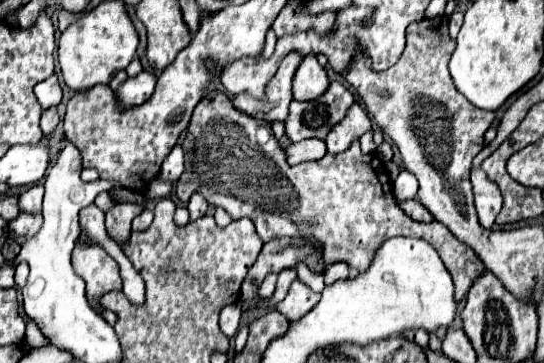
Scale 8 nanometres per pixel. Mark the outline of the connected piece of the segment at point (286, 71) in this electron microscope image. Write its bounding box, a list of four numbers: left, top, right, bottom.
[233,51,303,121]

